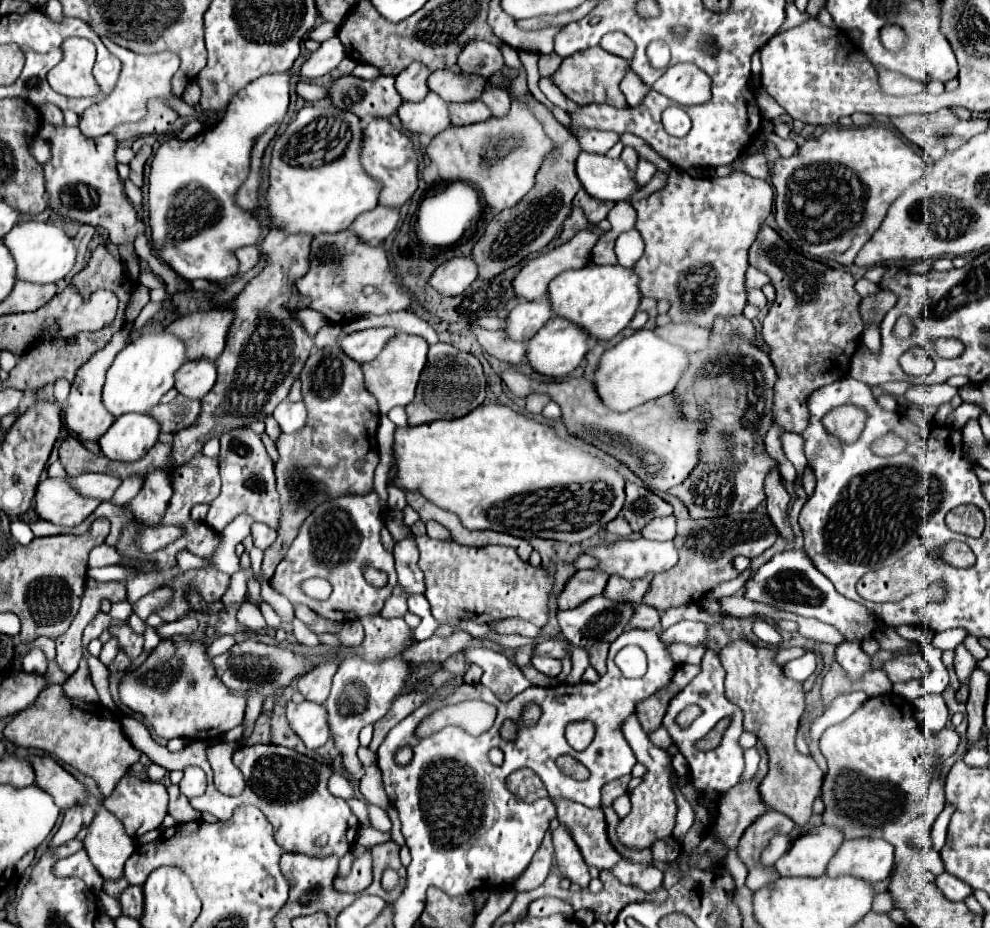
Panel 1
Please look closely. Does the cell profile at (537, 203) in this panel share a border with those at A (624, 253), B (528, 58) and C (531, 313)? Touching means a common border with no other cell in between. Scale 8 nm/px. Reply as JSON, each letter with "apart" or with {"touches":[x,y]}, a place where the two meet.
{"A":"apart","B":{"touches":[544,105]},"C":"apart"}

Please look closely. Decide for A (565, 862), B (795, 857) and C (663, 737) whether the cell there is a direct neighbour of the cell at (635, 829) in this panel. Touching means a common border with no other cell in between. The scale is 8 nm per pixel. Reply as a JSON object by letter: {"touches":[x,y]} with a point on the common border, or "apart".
{"A":"apart","B":"apart","C":{"touches":[655,744]}}

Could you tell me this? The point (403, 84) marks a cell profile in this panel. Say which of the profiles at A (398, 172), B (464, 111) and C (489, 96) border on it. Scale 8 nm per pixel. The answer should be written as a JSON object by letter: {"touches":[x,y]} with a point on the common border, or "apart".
{"A":"apart","B":"apart","C":"apart"}

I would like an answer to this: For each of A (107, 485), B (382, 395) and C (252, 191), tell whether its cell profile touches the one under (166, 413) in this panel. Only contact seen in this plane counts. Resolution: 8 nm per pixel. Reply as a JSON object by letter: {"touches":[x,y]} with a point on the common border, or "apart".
{"A":"apart","B":"apart","C":"apart"}

